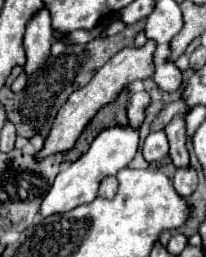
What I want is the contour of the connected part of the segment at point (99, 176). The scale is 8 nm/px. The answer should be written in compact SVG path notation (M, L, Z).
M109 127L105 131L101 131L95 141L91 143L89 151L85 155L81 155L77 161L65 165L59 175L55 177L53 185L49 187L47 195L43 197L43 203L39 207L39 213L49 217L53 213L67 213L83 203L91 203L97 197L97 187L105 177L117 175L119 169L123 169L125 165L129 165L129 161L135 157L137 153L137 145L139 145L139 131L127 127Z

